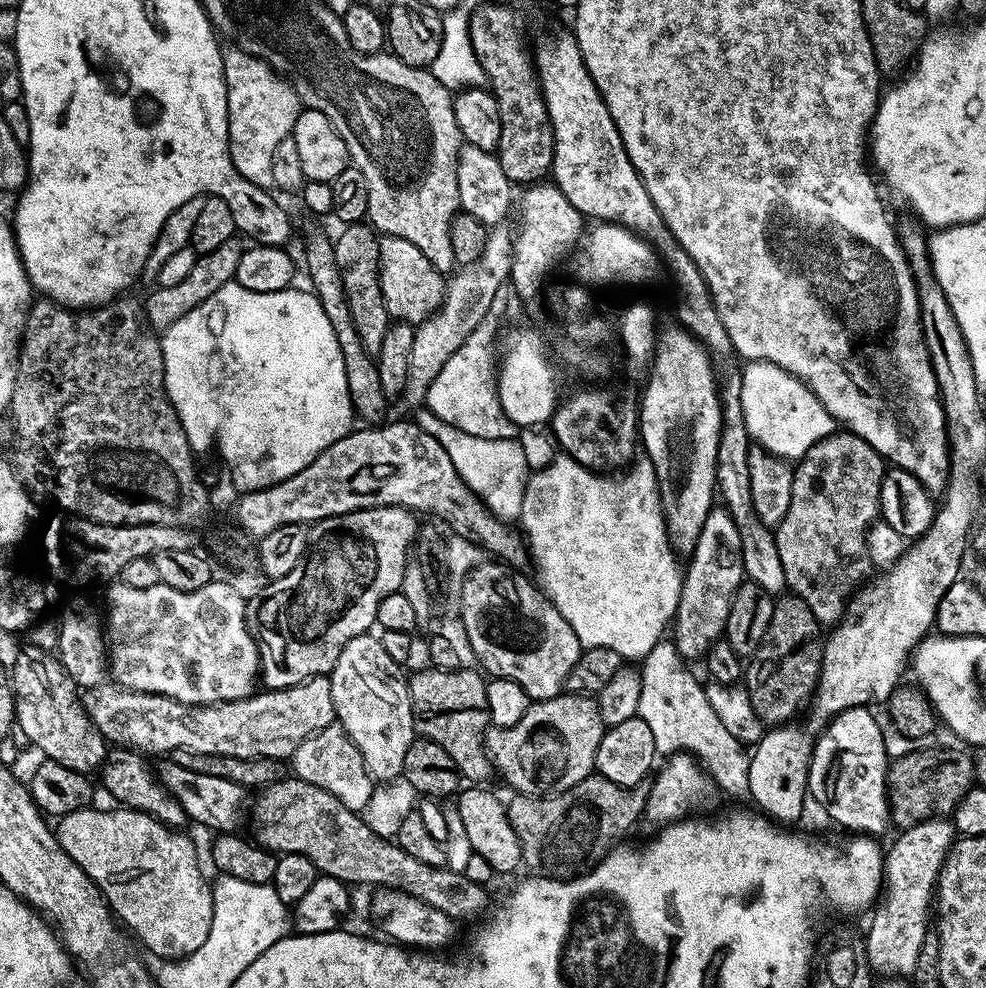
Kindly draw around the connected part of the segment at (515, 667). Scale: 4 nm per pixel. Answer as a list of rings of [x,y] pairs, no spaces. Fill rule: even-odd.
[[[491,563],[477,564],[463,577],[461,584],[464,585],[460,588],[460,620],[464,623],[464,636],[476,655],[475,663],[489,677],[501,676],[518,682],[518,686],[526,690],[529,701],[549,700],[561,695],[565,691],[566,678],[570,670],[574,670],[574,662],[578,662],[582,651],[578,634],[574,634],[574,630],[570,630],[570,622],[566,622],[566,618],[558,614],[558,610],[544,593],[543,587],[537,586],[531,579],[528,581],[523,576],[523,571],[513,568],[510,564]]]

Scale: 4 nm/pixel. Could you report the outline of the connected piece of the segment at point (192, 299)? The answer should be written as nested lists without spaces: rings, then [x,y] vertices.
[[[233,238],[222,242],[222,246],[218,246],[218,250],[210,250],[197,255],[194,266],[190,269],[190,274],[186,279],[176,283],[175,286],[153,287],[149,291],[153,292],[148,297],[143,297],[142,307],[145,321],[153,329],[163,330],[170,327],[178,318],[182,318],[182,314],[190,314],[190,310],[194,310],[194,306],[202,306],[202,302],[206,302],[206,298],[210,298],[210,294],[214,294],[214,290],[222,290],[222,286],[235,281],[236,271],[245,249],[246,244],[243,239]]]

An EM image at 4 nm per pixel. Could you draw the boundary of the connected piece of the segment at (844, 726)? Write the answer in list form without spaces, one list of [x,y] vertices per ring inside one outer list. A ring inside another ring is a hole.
[[[867,707],[847,708],[825,723],[812,745],[812,761],[808,767],[808,790],[811,799],[824,807],[824,812],[836,824],[841,824],[852,834],[867,834],[879,837],[879,832],[890,828],[888,769],[890,758],[884,745],[885,729],[880,728]]]

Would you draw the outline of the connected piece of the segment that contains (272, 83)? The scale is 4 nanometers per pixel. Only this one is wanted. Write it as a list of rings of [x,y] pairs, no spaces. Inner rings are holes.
[[[232,46],[223,53],[224,57],[224,81],[226,82],[226,102],[228,103],[228,149],[232,164],[250,182],[254,182],[260,188],[272,188],[274,182],[273,159],[274,150],[282,138],[292,135],[292,127],[302,110],[298,94],[292,85],[284,79],[280,73],[269,66],[265,60],[251,56],[241,48]]]

